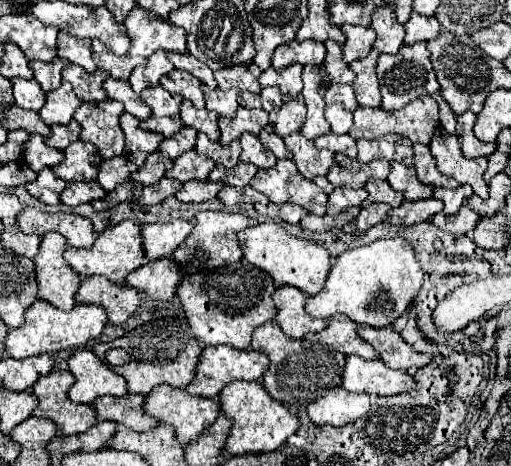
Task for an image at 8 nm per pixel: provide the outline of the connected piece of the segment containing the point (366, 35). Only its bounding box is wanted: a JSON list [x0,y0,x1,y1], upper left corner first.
[341,25,375,63]

